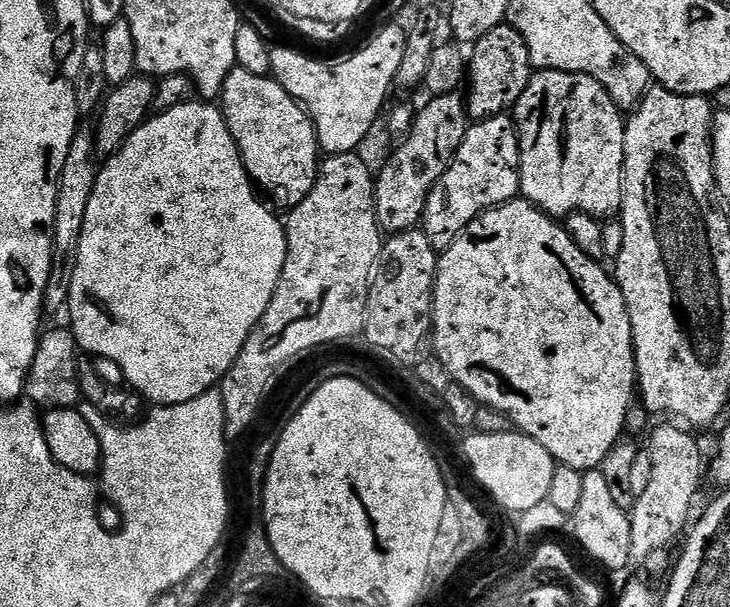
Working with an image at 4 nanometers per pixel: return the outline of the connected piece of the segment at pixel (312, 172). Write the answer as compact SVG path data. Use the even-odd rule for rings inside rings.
M238 66L230 78L226 78L226 86L218 97L218 107L253 181L272 195L271 203L277 209L298 207L315 186L322 163L316 128L304 106L272 76L250 74L250 70Z

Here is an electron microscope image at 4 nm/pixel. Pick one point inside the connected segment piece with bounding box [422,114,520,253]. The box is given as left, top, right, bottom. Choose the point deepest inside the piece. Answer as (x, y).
(485, 174)

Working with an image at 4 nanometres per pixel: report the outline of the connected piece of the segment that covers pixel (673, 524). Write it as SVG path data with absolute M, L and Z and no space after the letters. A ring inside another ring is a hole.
M664 423L668 424L658 425L646 444L650 462L654 462L654 470L650 474L650 483L646 485L646 494L637 496L636 504L630 513L632 554L637 561L662 551L667 544L672 544L680 535L680 539L685 535L693 519L692 507L696 504L700 483L704 478L706 480L706 460L704 464L703 458L700 457L700 448L696 445L695 438L691 436L693 433L675 423Z

